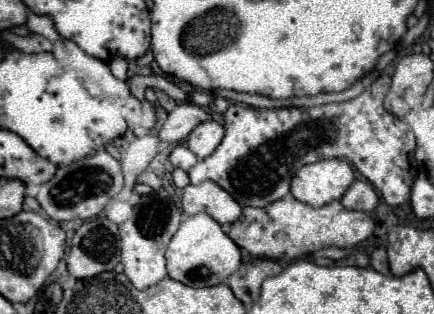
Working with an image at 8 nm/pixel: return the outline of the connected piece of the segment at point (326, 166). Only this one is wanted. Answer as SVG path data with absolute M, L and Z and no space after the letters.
M322 159L300 167L290 183L290 193L312 207L322 207L342 197L354 181L350 165L342 159Z

